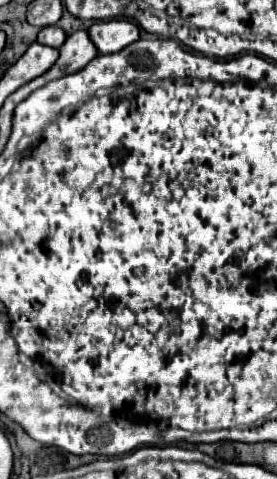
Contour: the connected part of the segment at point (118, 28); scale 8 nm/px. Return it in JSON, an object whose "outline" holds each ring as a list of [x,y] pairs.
{"outline":[[[100,21],[88,27],[98,53],[116,53],[138,39],[140,31],[132,21]]]}

